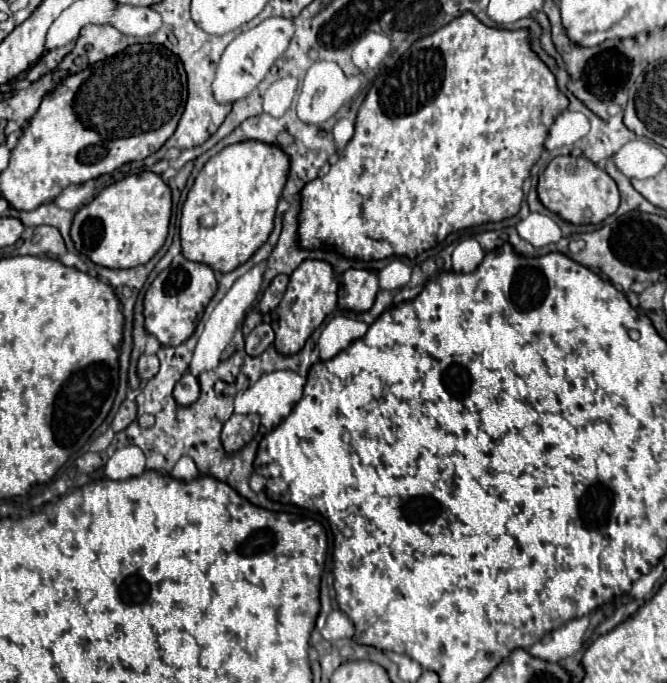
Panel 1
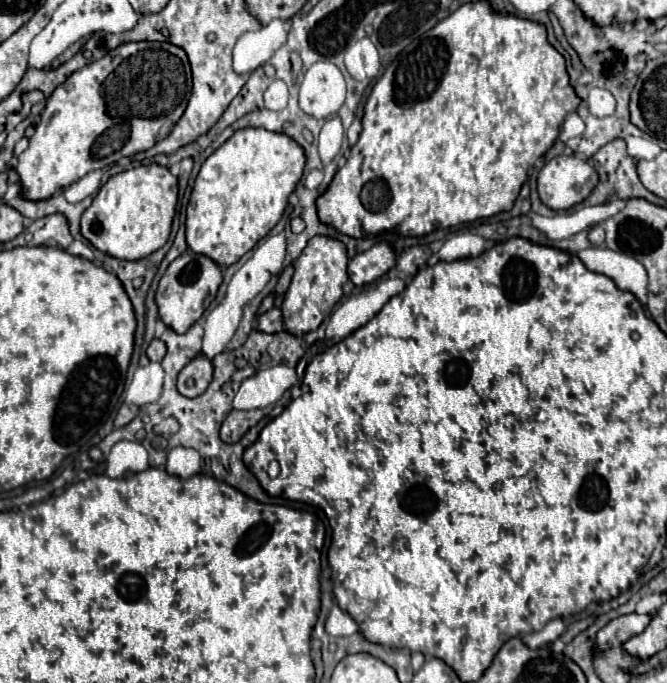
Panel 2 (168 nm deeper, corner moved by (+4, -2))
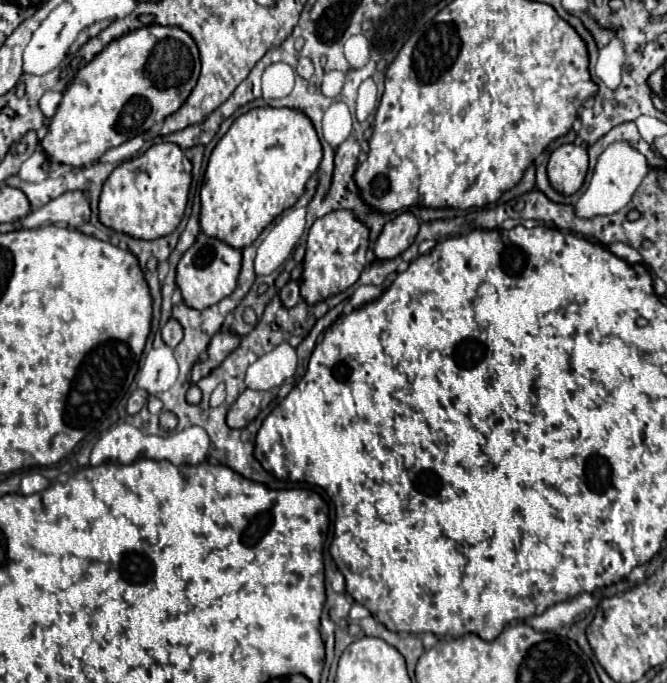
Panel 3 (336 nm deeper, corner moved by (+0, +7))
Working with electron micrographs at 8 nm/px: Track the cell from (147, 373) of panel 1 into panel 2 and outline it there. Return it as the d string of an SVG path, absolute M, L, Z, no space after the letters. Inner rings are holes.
M152 339L152 343L150 343L150 347L148 347L146 353L148 353L150 361L162 361L164 355L166 355L166 345L164 345L164 341L162 341L162 339Z

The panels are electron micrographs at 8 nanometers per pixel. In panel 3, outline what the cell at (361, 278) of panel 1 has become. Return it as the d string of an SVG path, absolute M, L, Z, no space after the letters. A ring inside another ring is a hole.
M402 212L382 228L380 236L374 242L372 254L376 256L376 260L396 258L414 242L416 234L418 220L410 212Z

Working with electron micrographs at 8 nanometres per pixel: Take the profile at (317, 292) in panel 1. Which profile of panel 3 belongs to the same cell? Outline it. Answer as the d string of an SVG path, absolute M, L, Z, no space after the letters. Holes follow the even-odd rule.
M334 210L318 218L306 240L306 256L302 262L300 296L308 306L314 306L352 286L366 266L368 228L360 224L350 210Z

